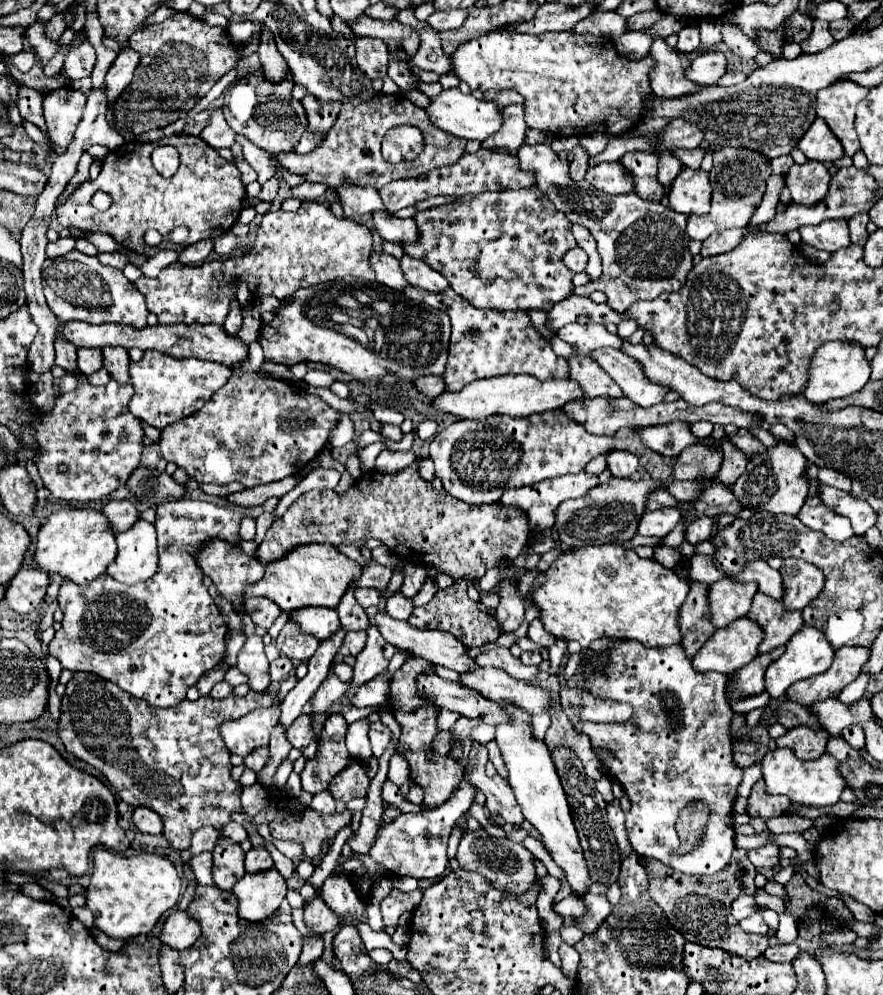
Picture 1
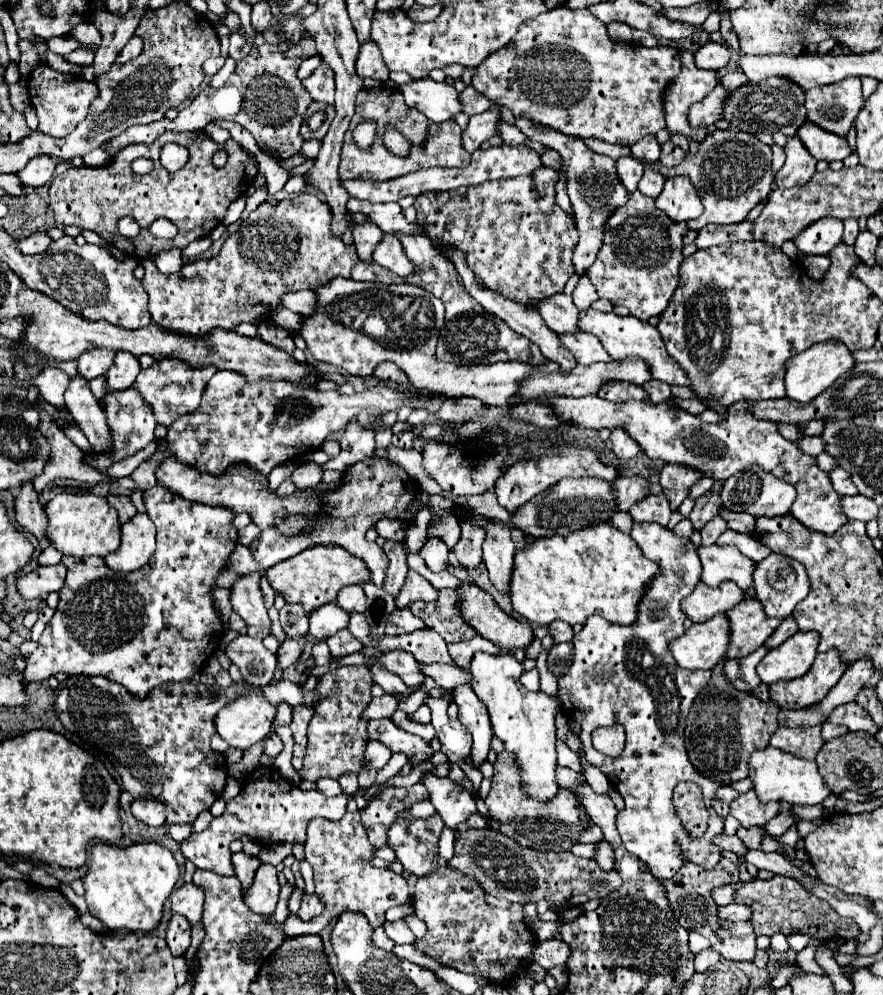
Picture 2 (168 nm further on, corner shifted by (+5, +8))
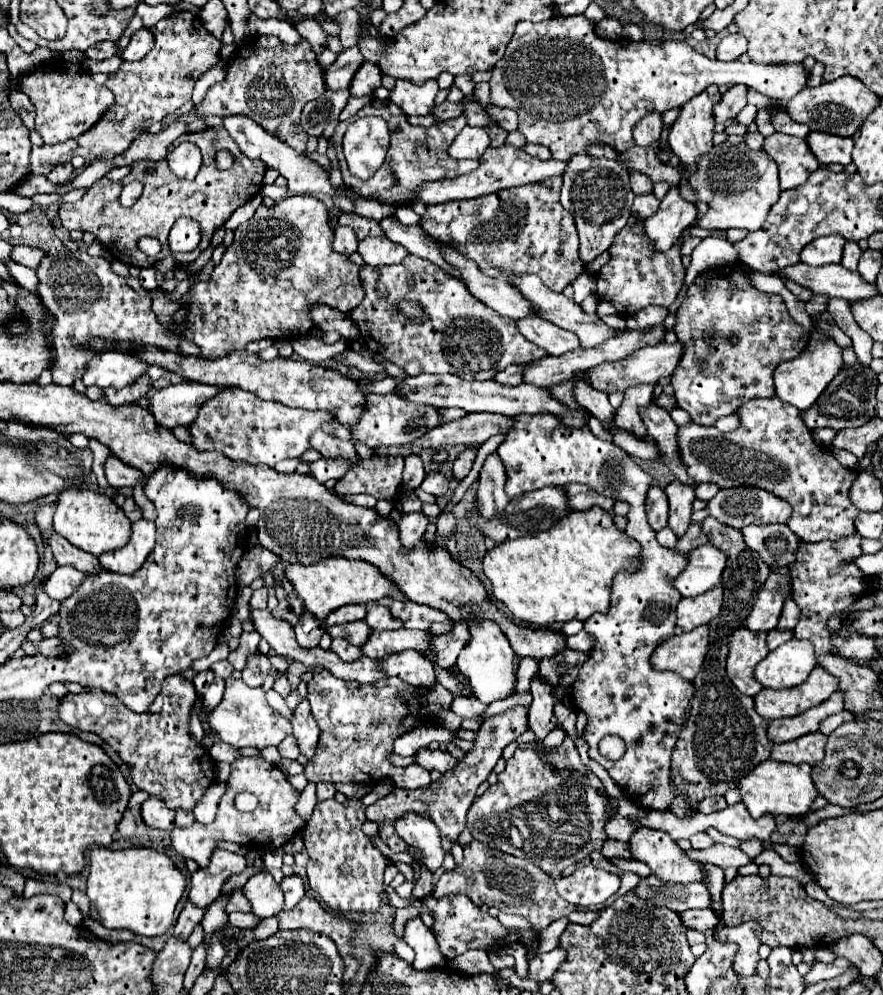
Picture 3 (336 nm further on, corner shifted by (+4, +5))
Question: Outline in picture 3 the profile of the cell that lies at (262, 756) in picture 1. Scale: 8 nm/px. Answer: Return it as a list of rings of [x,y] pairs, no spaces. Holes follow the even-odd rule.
[[[287,736],[287,738],[285,738],[277,748],[279,748],[281,756],[283,756],[283,758],[289,758],[289,760],[297,760],[297,756],[301,754],[295,736]]]

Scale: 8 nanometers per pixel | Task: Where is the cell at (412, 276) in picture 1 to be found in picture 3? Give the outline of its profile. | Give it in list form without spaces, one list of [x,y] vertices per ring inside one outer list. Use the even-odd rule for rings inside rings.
[[[387,236],[363,238],[359,242],[359,254],[369,266],[389,266],[399,264],[409,254],[403,246],[391,242]]]

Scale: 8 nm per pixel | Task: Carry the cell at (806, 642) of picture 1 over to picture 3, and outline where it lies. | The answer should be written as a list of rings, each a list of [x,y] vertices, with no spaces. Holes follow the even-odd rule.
[[[793,638],[763,658],[755,668],[755,680],[771,690],[793,688],[805,682],[815,666],[817,660],[811,642]]]

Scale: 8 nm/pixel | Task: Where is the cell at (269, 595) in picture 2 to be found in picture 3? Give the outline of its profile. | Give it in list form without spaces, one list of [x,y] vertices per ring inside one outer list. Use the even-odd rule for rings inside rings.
[[[265,588],[253,590],[249,606],[251,606],[251,610],[265,610],[267,608],[267,590]]]

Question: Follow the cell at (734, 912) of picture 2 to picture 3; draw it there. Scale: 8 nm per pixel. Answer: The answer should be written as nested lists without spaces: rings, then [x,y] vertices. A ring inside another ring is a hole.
[[[709,908],[681,912],[679,918],[681,918],[681,922],[687,930],[695,928],[695,930],[701,930],[701,932],[707,932],[707,928],[713,928],[713,924],[719,922],[719,916],[713,914],[713,910],[709,910]]]

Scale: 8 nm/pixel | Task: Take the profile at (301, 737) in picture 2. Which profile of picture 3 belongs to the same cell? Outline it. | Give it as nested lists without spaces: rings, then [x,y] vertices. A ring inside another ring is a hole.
[[[303,700],[295,712],[293,712],[293,736],[299,740],[301,754],[307,758],[313,758],[313,752],[317,750],[319,742],[319,726],[309,710],[309,702]]]

